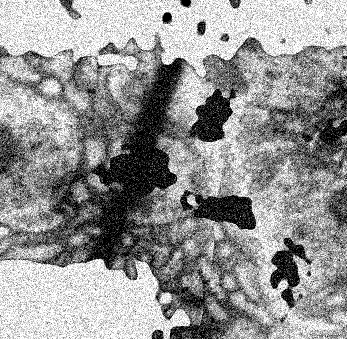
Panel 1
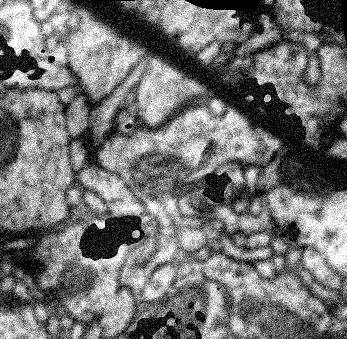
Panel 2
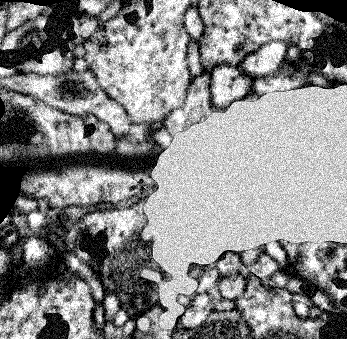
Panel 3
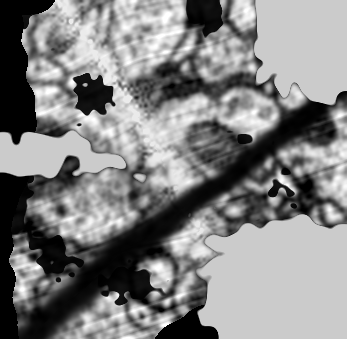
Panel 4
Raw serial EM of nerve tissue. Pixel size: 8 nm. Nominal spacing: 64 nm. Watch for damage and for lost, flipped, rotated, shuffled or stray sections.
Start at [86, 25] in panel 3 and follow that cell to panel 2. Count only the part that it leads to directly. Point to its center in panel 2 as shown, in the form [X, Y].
[46, 0]

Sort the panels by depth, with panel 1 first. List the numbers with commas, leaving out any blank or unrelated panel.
1, 4, 2, 3

